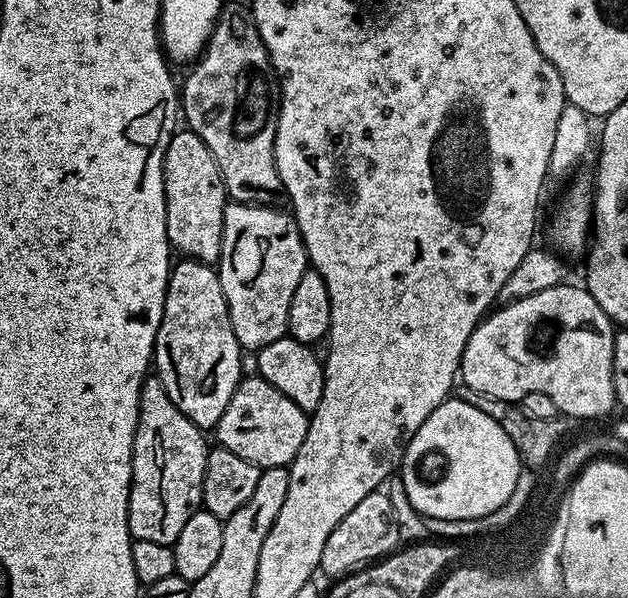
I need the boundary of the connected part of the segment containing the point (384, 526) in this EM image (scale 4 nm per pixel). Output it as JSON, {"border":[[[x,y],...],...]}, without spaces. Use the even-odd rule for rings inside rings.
{"border":[[[379,489],[368,493],[336,529],[332,529],[328,541],[324,541],[324,553],[320,553],[321,574],[345,577],[355,571],[373,565],[386,558],[399,546],[398,521],[394,515],[393,498]]]}

